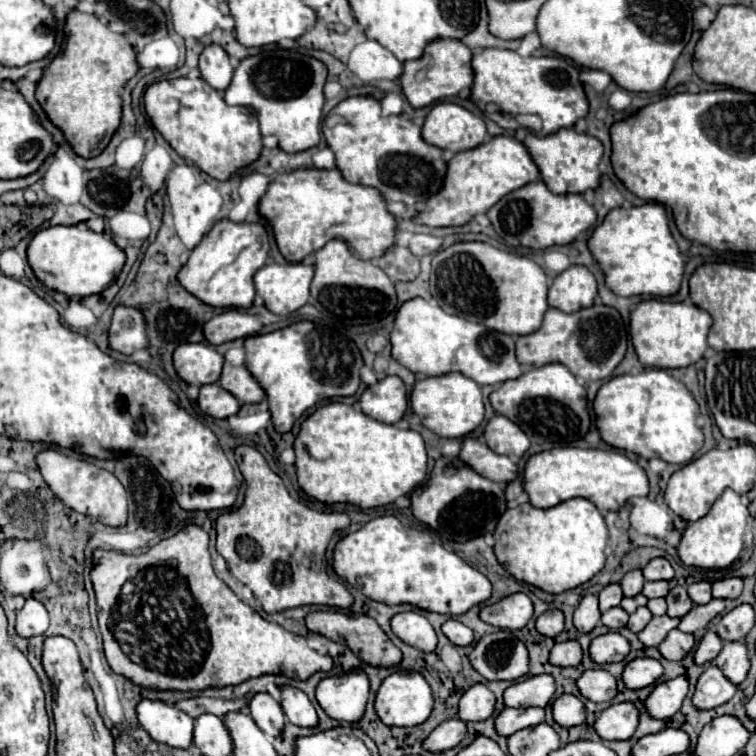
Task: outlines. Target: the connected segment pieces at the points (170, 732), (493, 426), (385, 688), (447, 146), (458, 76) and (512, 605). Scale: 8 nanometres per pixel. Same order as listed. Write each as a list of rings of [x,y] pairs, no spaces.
[[[141,700],[137,706],[139,722],[149,736],[171,748],[193,746],[193,718],[177,710],[173,704],[157,700]]]
[[[501,414],[487,422],[483,438],[495,454],[505,454],[511,458],[521,458],[529,448],[529,438],[525,432]]]
[[[393,672],[377,692],[375,710],[387,726],[417,726],[433,712],[433,694],[419,672]]]
[[[439,102],[431,108],[421,132],[427,144],[435,144],[437,148],[451,152],[471,150],[487,138],[485,122],[479,116],[447,102]]]
[[[433,40],[431,44],[427,44],[419,60],[409,60],[403,64],[403,80],[399,80],[401,92],[413,108],[423,108],[443,98],[455,96],[459,90],[471,88],[471,84],[471,50],[459,40]]]
[[[517,592],[517,594],[505,596],[497,604],[481,608],[479,616],[481,616],[481,620],[485,620],[491,626],[517,630],[517,628],[523,628],[531,620],[533,602],[527,594]]]

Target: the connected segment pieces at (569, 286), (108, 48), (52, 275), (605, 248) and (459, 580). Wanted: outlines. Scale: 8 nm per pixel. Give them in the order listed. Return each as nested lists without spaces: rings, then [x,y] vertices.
[[[569,266],[561,274],[555,276],[549,286],[547,302],[553,308],[563,312],[575,312],[579,308],[593,306],[597,296],[597,282],[593,274],[585,266]]]
[[[71,10],[65,20],[67,44],[63,54],[55,56],[37,82],[35,98],[47,118],[63,132],[73,152],[81,158],[93,158],[103,152],[121,122],[121,88],[137,74],[137,52],[117,32],[111,32],[93,14]]]
[[[85,222],[73,226],[49,226],[39,230],[29,246],[27,260],[35,278],[65,296],[89,296],[103,292],[125,264],[125,252],[115,246],[109,232],[91,232]]]
[[[647,202],[633,208],[615,208],[593,230],[589,250],[605,274],[605,284],[619,296],[673,296],[683,278],[685,262],[669,232],[665,208]]]
[[[379,516],[367,522],[361,530],[341,538],[333,552],[333,570],[351,586],[359,588],[367,598],[385,602],[389,606],[411,604],[427,612],[459,616],[465,614],[469,608],[491,598],[491,582],[479,570],[469,566],[455,552],[445,549],[441,542],[432,537],[431,532],[403,526],[395,516]]]

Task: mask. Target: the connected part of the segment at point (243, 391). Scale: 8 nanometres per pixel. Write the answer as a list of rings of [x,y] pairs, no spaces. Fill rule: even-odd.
[[[223,364],[219,384],[227,388],[227,392],[231,392],[241,404],[261,402],[265,398],[263,388],[257,384],[257,380],[251,376],[251,372],[245,366]]]

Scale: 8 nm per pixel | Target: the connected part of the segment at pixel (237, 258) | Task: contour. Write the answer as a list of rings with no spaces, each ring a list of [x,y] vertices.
[[[219,220],[203,236],[203,240],[193,248],[187,264],[179,270],[177,280],[197,300],[203,300],[203,304],[211,304],[213,308],[249,308],[255,298],[253,274],[255,270],[265,266],[267,258],[269,258],[269,236],[261,224],[237,224],[231,220]]]

